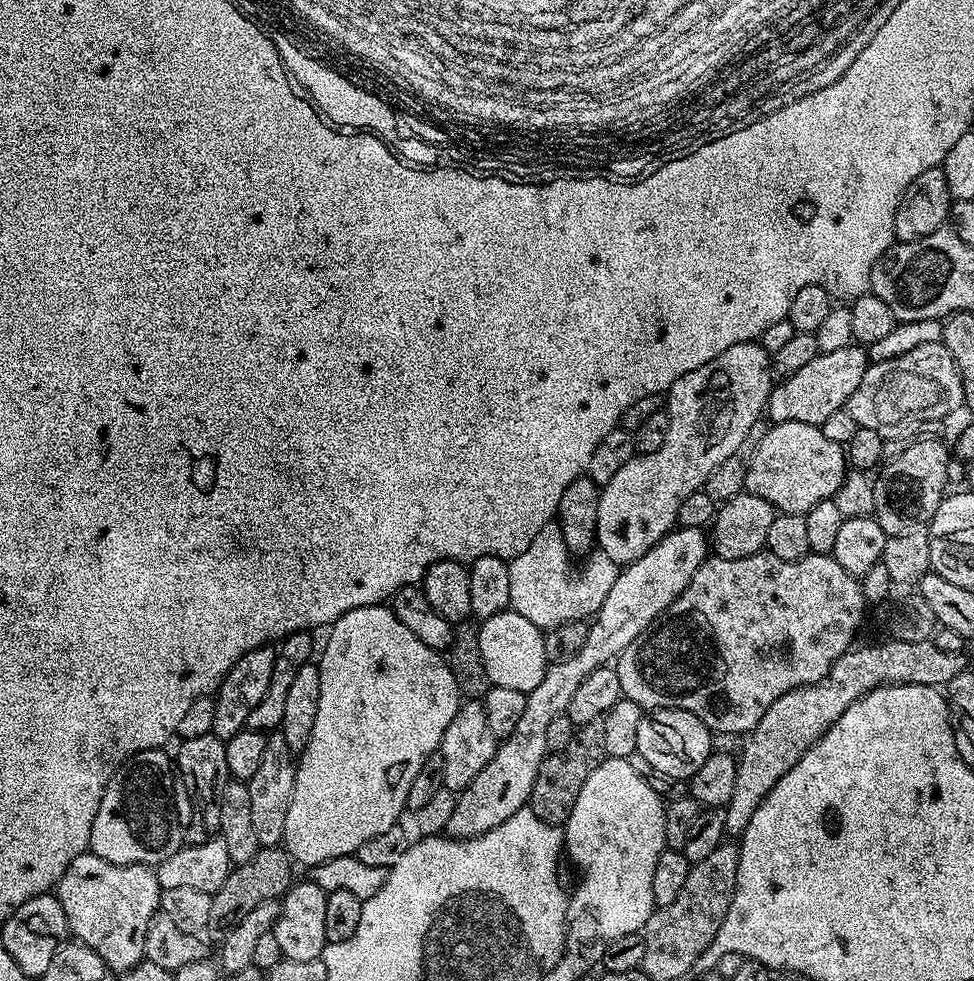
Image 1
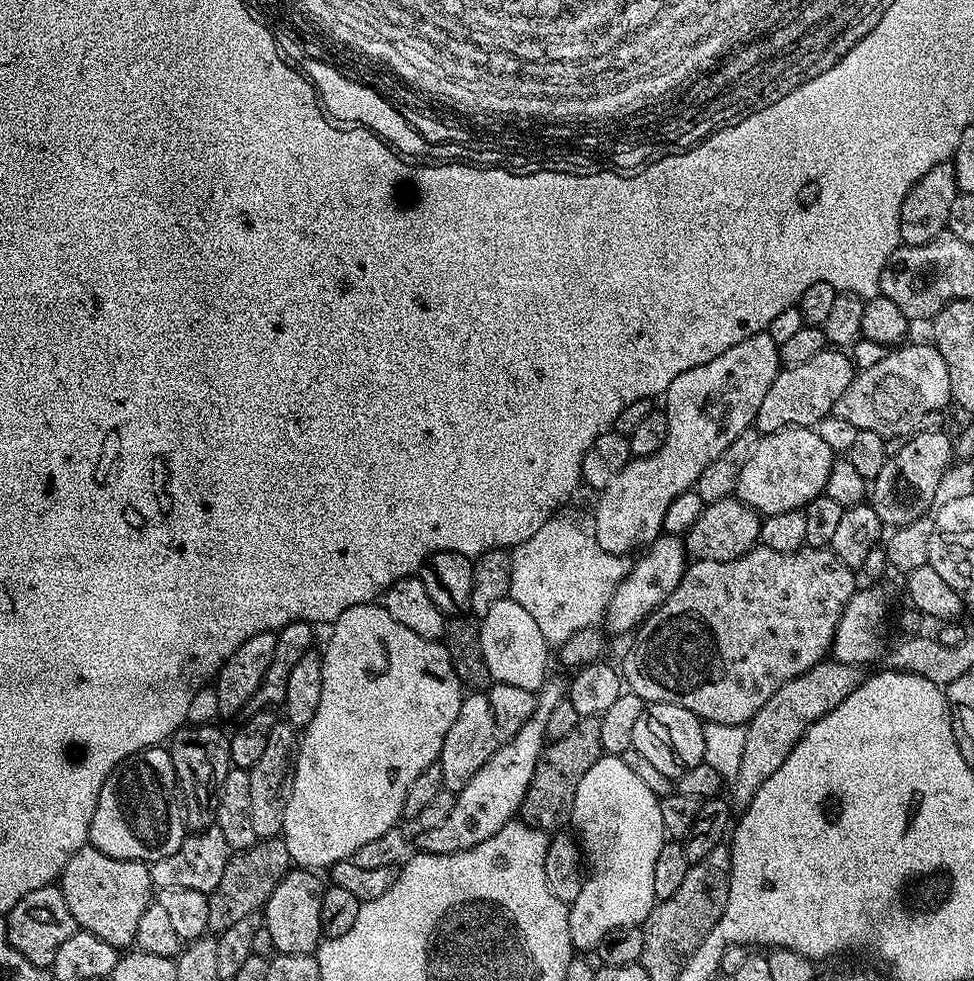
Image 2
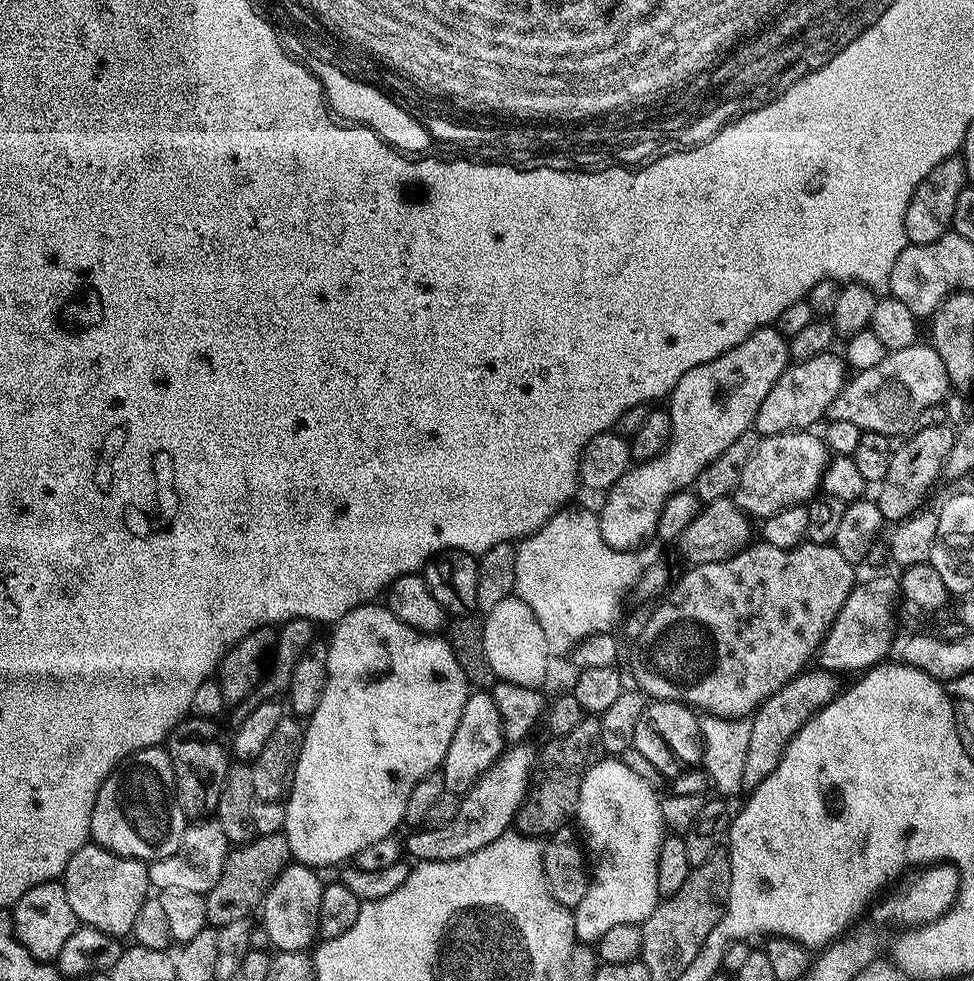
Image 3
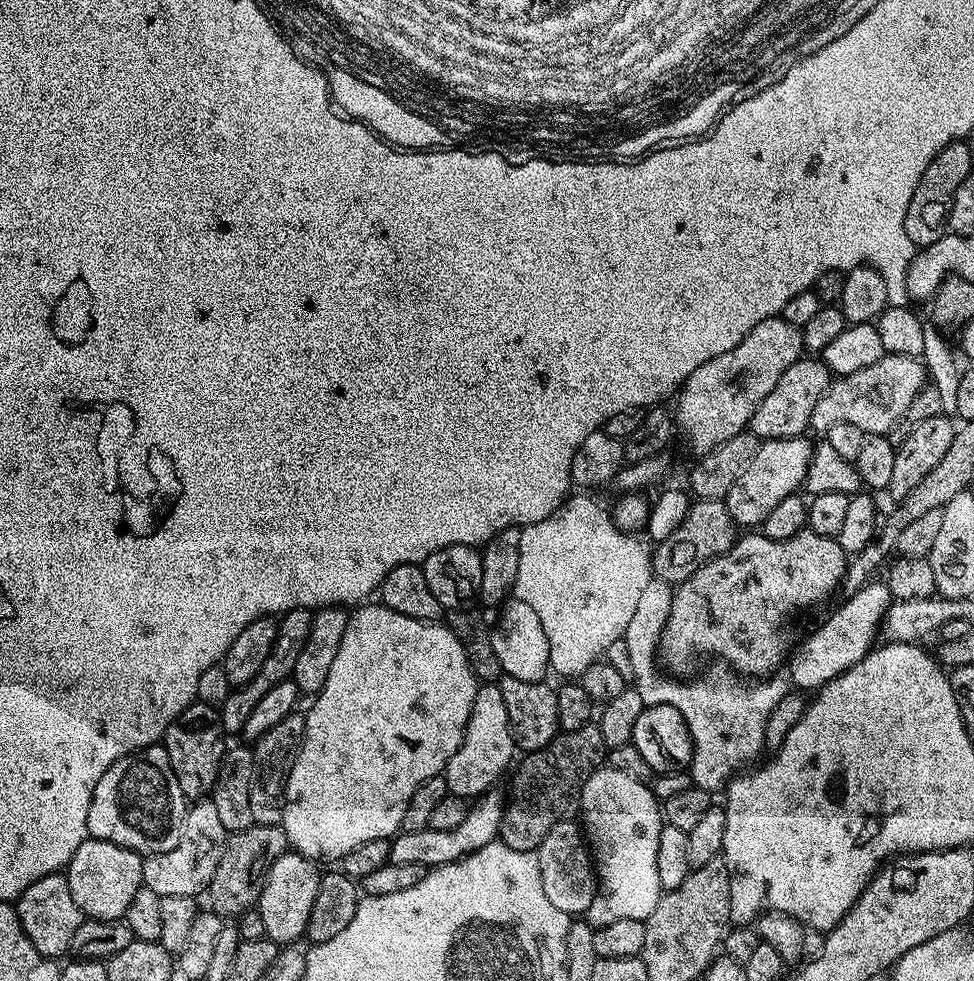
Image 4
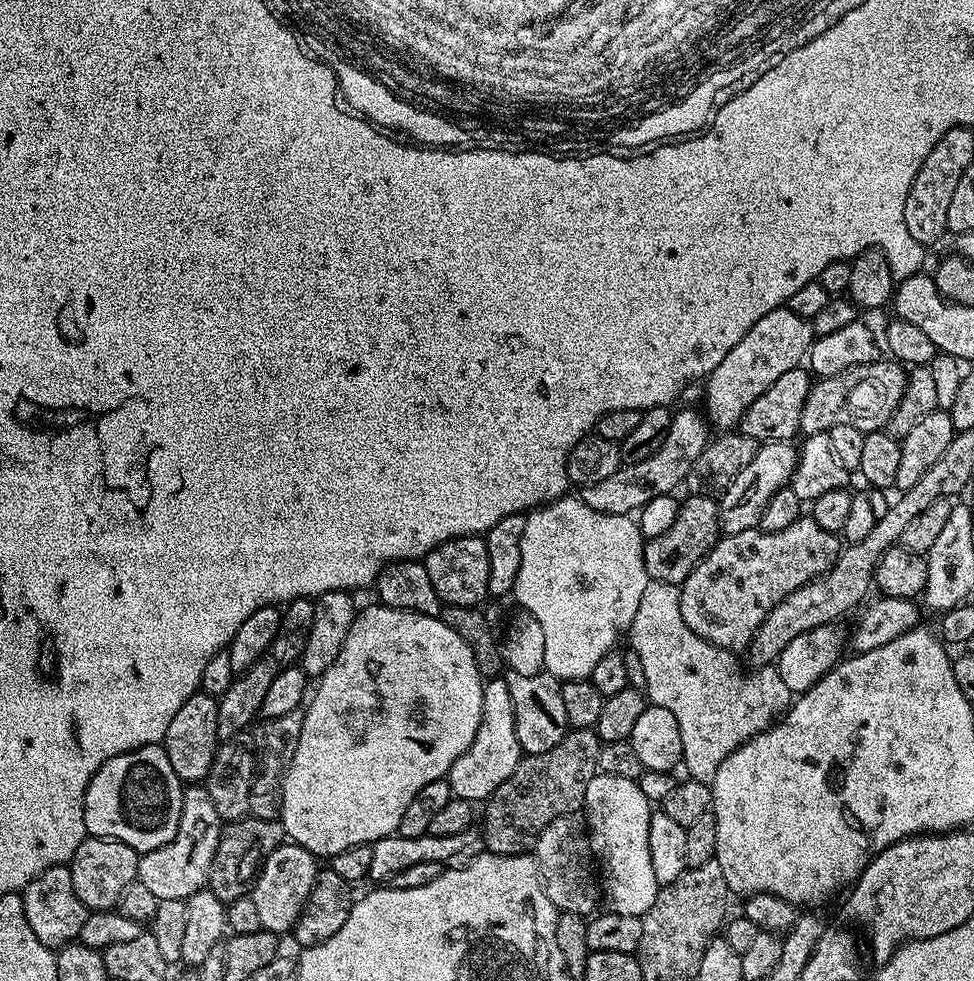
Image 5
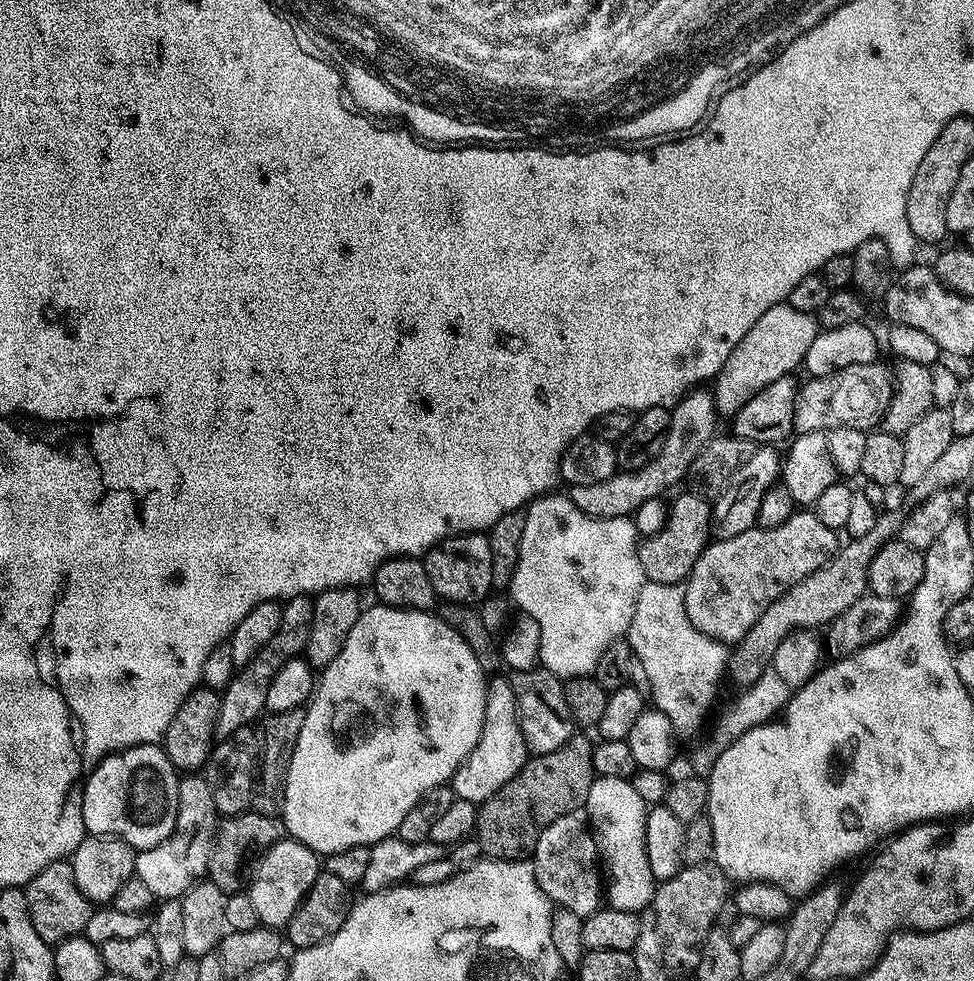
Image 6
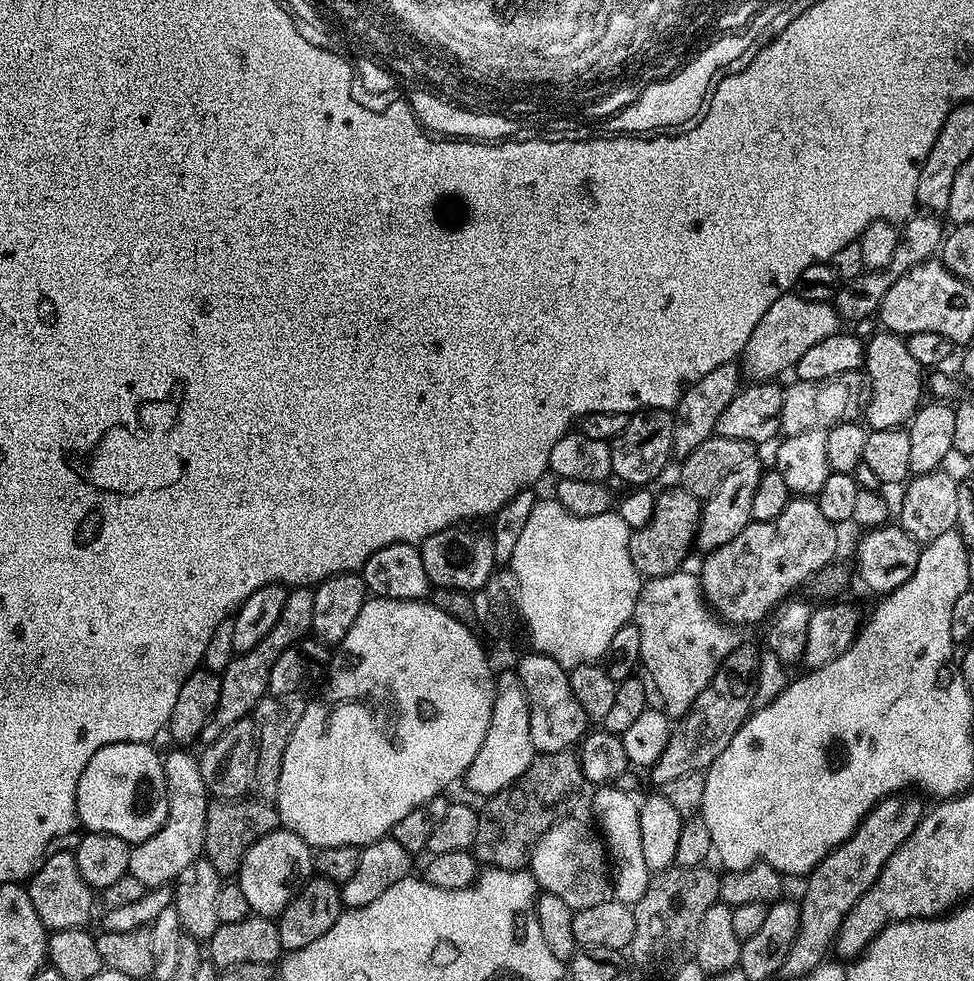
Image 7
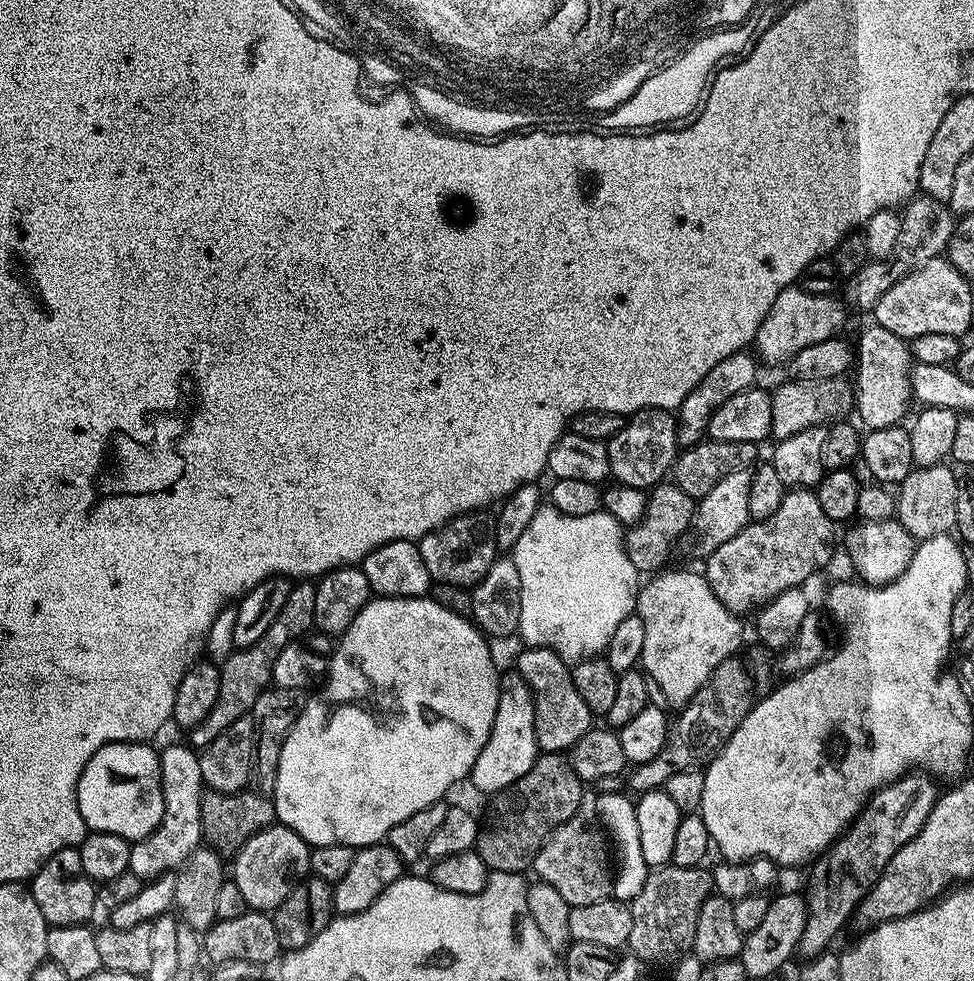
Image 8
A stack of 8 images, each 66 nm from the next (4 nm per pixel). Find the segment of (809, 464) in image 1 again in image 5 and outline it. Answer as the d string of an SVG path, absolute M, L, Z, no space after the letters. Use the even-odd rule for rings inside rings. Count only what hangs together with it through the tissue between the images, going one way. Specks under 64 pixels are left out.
M782 440L764 442L757 447L750 466L746 466L746 470L742 470L742 474L738 474L738 478L734 478L734 482L730 482L728 489L719 497L720 530L723 535L742 534L742 530L757 527L774 494L789 487L798 455L797 449L792 447L791 443Z

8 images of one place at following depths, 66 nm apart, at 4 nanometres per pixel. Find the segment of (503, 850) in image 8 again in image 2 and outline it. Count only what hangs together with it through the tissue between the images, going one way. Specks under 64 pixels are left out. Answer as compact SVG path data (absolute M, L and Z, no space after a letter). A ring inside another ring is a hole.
M595 716L581 718L566 738L551 741L540 756L532 785L526 790L526 798L519 811L523 823L549 834L567 829L564 827L569 827L572 819L574 798L578 798L578 782L586 778L586 770L590 770L590 766L594 766L594 762L598 762L603 755L602 726Z

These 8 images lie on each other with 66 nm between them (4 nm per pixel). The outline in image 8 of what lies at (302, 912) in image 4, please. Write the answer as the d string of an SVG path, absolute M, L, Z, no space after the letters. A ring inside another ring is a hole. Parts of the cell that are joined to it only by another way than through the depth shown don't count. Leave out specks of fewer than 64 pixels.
M279 822L272 823L269 828L254 834L243 844L239 852L235 853L233 864L230 864L230 880L237 884L249 909L265 914L271 913L290 894L294 885L300 883L309 875L308 854L310 845L294 830L290 830Z

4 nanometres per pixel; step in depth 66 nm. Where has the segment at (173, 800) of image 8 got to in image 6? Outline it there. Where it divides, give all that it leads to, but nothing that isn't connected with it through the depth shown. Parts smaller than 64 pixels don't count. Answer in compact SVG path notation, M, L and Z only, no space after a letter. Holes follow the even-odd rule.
M184 774L178 782L178 818L174 830L166 842L158 842L153 848L141 848L136 852L134 875L157 901L179 900L193 884L207 873L210 850L216 837L218 813L210 786L200 774Z

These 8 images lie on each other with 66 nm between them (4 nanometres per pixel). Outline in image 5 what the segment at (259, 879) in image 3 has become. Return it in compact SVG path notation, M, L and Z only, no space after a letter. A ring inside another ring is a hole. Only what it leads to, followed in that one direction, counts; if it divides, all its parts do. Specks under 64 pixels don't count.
M249 815L242 820L234 820L223 825L218 842L218 850L214 854L214 862L210 862L207 891L213 892L226 906L236 899L249 895L250 889L264 865L264 859L279 844L285 843L286 833L280 820L267 820Z

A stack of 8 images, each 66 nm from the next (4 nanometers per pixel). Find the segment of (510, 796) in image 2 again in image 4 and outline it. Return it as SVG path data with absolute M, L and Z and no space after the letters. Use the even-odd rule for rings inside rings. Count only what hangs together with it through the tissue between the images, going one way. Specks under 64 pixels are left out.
M489 790L469 807L466 818L462 818L461 824L454 826L454 830L434 830L427 827L413 832L401 831L391 837L388 859L391 863L402 866L420 864L426 870L437 868L440 864L453 864L456 860L462 860L471 852L482 850L482 846L493 843L499 837L505 803L505 797L501 793L499 796L496 790Z

